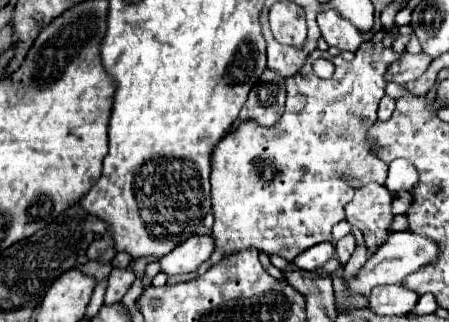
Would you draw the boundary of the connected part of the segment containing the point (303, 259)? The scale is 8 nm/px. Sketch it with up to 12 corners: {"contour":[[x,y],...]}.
{"contour":[[330,243],[314,245],[302,251],[294,265],[314,271],[334,255]]}

